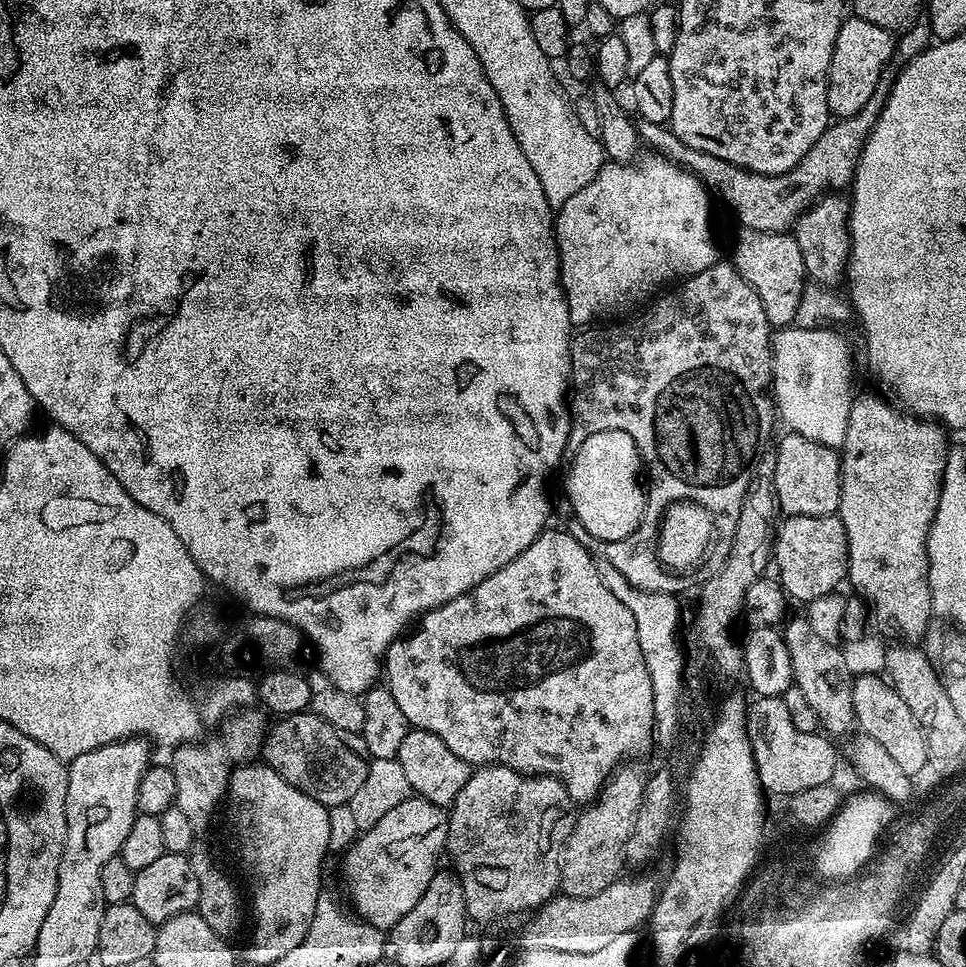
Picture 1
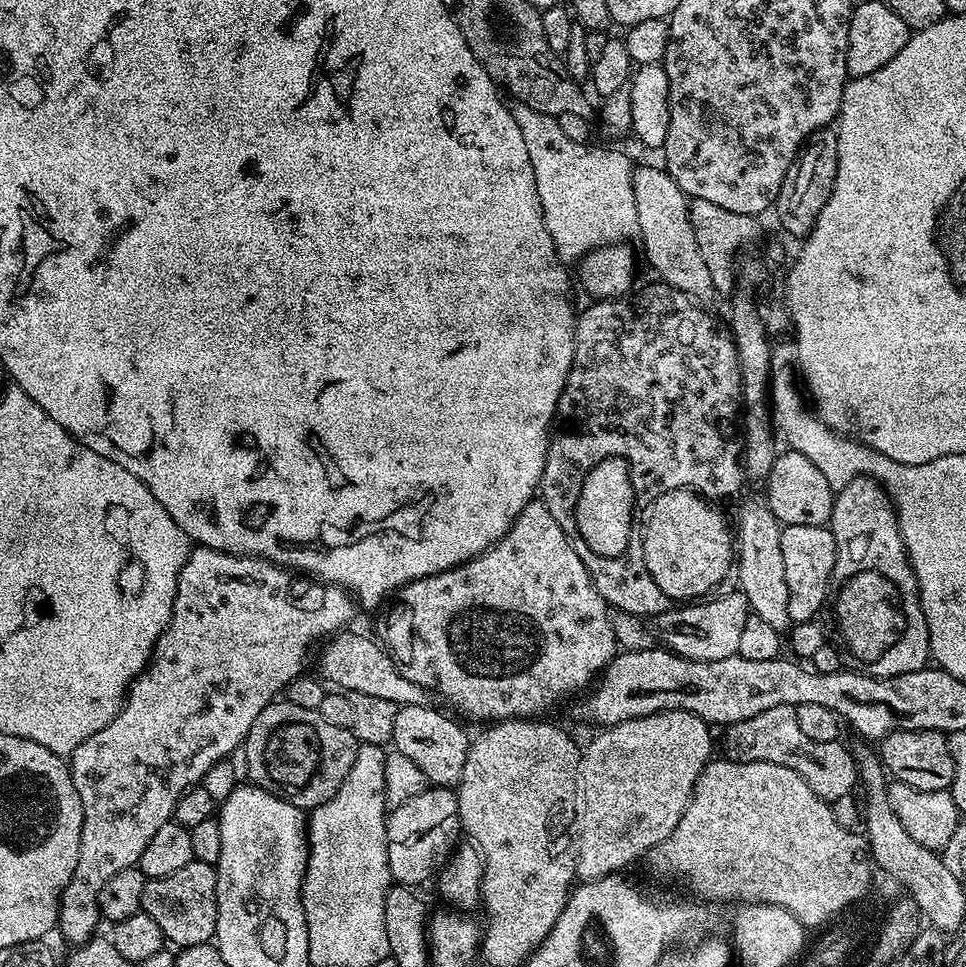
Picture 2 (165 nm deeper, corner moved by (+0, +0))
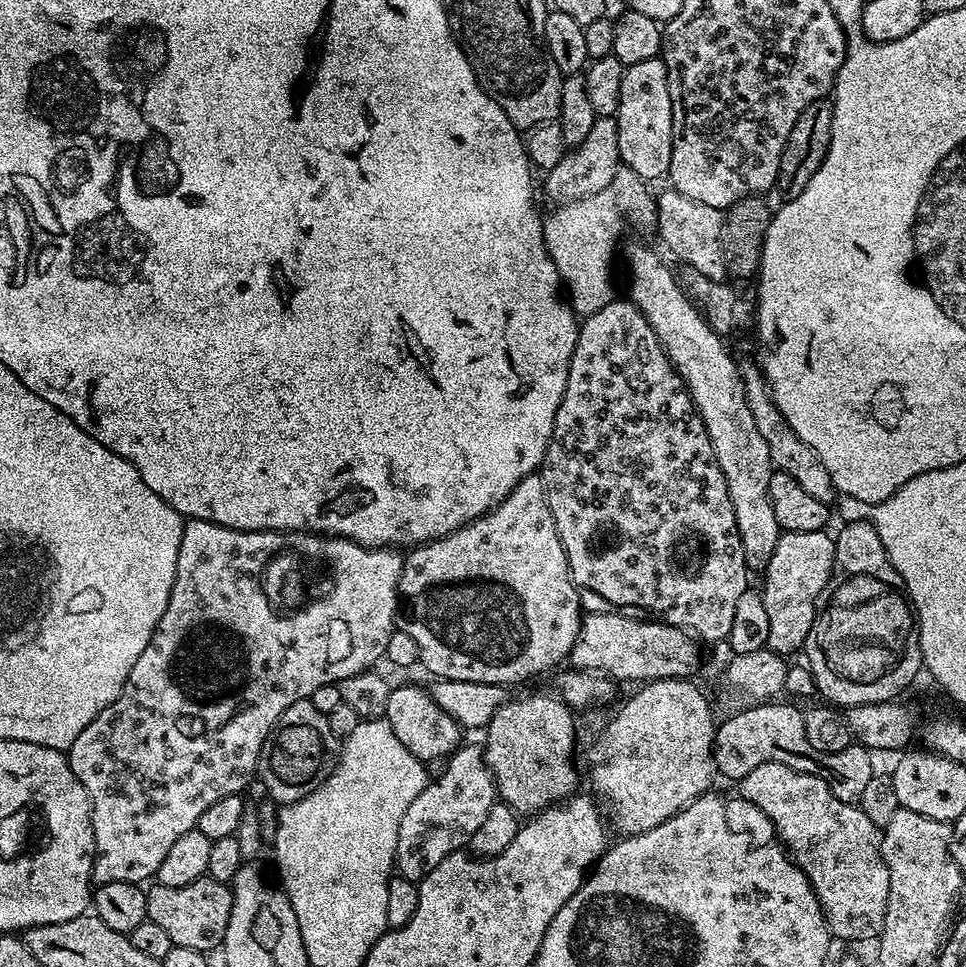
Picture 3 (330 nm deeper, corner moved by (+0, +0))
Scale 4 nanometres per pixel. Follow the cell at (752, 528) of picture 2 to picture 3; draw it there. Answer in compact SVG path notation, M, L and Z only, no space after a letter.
M632 244L628 248L628 288L632 291L632 303L638 306L640 313L647 318L648 325L658 334L664 352L676 367L676 373L684 380L688 393L692 395L692 405L696 407L706 426L706 434L714 446L714 458L718 458L718 466L726 478L730 506L734 506L738 534L742 534L744 557L753 573L763 573L770 557L774 555L774 546L778 546L782 529L778 526L778 518L774 518L774 506L770 506L770 478L774 471L770 446L766 446L758 425L754 423L754 414L750 414L737 357L728 353L728 348L724 345L725 337L710 327L704 319L704 313L692 303L678 276L664 265L664 260L658 253L651 252L644 244Z

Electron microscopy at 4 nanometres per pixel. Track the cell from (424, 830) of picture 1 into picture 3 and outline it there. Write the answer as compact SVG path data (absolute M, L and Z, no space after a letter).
M479 743L468 744L456 749L448 757L449 766L441 777L433 779L427 783L425 788L414 802L410 803L409 809L402 817L401 826L398 828L397 852L395 871L408 880L421 881L442 858L446 858L451 852L459 852L465 846L471 845L474 833L478 826L486 819L486 814L490 814L492 808L497 807L498 793L496 783L492 777L492 772L484 760L484 749Z

